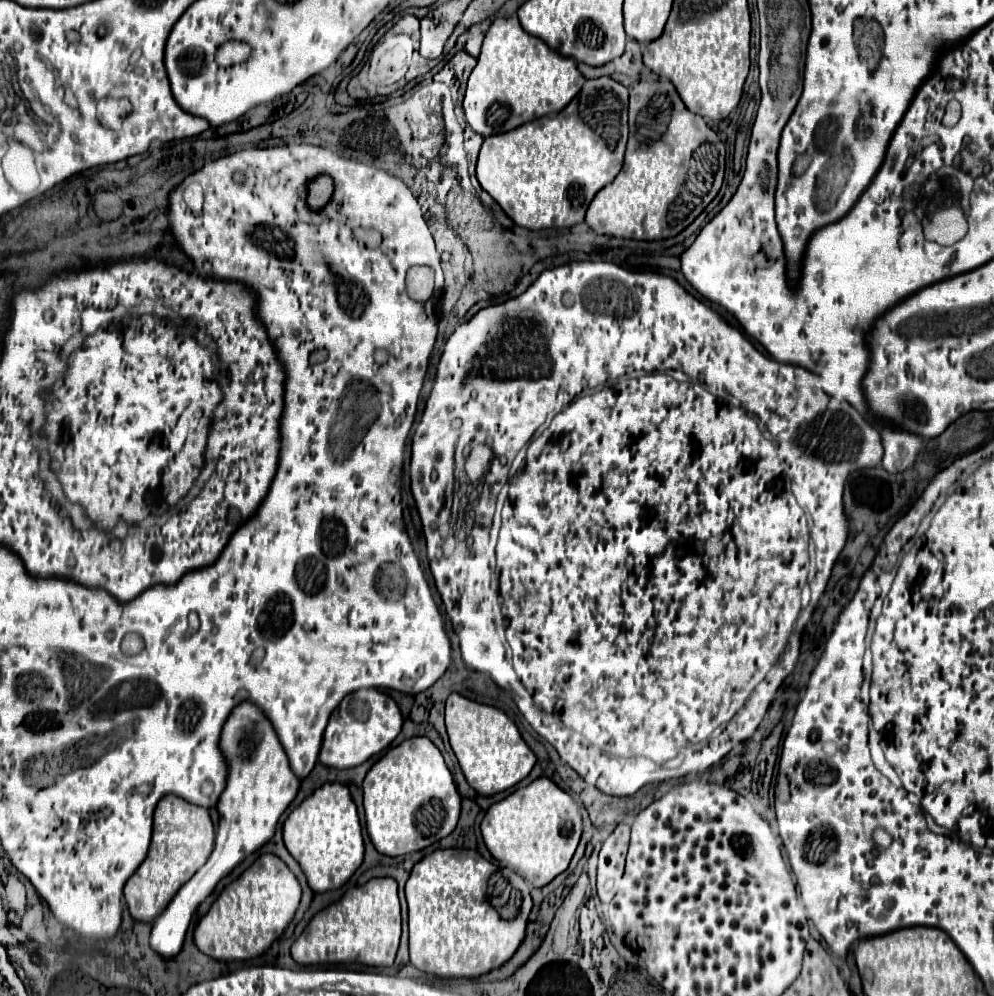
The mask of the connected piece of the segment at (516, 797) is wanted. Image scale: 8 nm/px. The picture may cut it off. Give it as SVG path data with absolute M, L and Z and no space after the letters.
M538 778L492 804L480 830L494 860L514 868L534 888L542 888L568 868L582 834L582 818L576 802L564 790L548 778Z

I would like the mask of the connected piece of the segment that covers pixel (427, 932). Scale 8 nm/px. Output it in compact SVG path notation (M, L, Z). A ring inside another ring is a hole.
M466 848L434 850L412 868L410 878L406 882L406 900L410 918L410 962L418 970L440 978L476 978L494 968L500 968L504 962L512 958L512 954L516 952L526 934L528 914L532 910L530 888L524 880L518 880L520 908L516 916L506 918L506 914L500 914L492 906L486 894L490 874L494 874L492 862L482 858L476 850L466 850Z

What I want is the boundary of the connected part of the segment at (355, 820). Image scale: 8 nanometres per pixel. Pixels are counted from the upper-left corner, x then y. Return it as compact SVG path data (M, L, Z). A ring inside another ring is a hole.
M324 784L310 794L284 822L284 844L292 858L300 864L308 886L314 892L342 888L358 870L364 858L362 826L350 790L344 784Z

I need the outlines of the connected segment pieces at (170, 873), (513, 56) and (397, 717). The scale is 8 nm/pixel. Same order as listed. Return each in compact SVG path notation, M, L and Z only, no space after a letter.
M164 796L154 810L152 844L146 860L124 886L126 906L134 920L152 922L208 860L214 848L214 826L206 808L194 806L178 796Z
M516 16L496 18L486 32L478 64L464 96L466 122L480 136L514 130L534 118L560 112L584 86L586 78L572 58L554 52L544 40L524 32Z
M356 690L338 704L332 712L328 726L324 730L322 750L318 760L330 768L354 768L366 762L370 756L382 752L400 734L402 714L396 702L380 690Z

